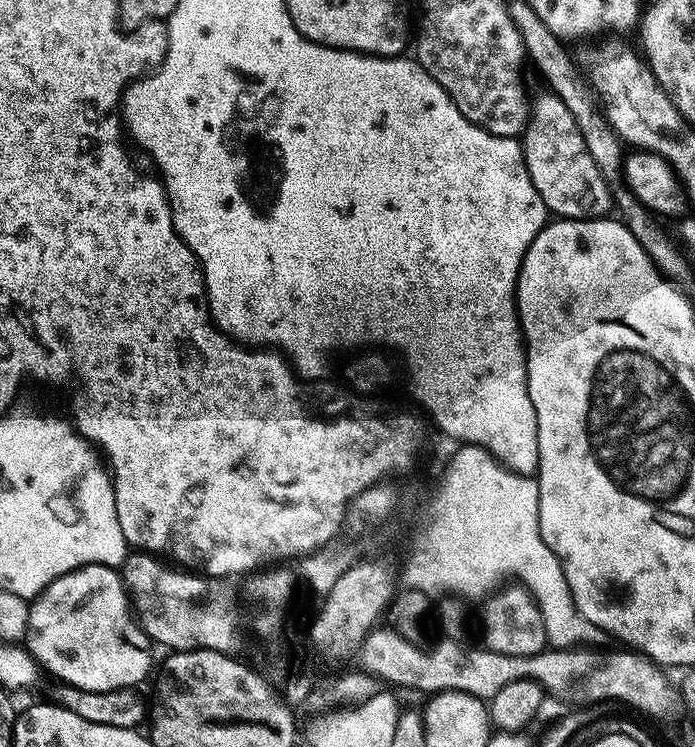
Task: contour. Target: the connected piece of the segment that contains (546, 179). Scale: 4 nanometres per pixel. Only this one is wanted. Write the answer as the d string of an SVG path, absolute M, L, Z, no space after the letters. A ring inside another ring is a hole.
M544 90L540 100L533 104L531 101L522 133L524 158L530 181L553 217L565 220L595 220L607 217L614 208L612 188L605 182L594 158L590 158L590 150L586 150L586 142L582 142L582 134L578 130L574 114L570 114L570 110L566 110L566 102L552 95L551 91ZM539 120L544 120L544 128L535 128L532 125Z

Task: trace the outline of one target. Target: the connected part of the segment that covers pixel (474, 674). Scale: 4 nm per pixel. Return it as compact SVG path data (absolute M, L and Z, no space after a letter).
M380 626L364 639L364 644L358 651L359 667L377 681L385 680L388 684L401 684L404 688L417 688L420 692L428 692L427 694L461 692L479 700L491 702L494 694L498 694L498 690L502 690L502 686L510 686L510 682L519 680L536 680L548 694L564 692L575 682L576 676L583 674L584 663L588 660L587 654L584 653L587 651L584 650L545 650L533 656L507 656L492 652L483 646L471 648L470 645L464 643L460 640L440 638L433 648L428 648L429 646L406 642L406 638L402 638L391 628Z

